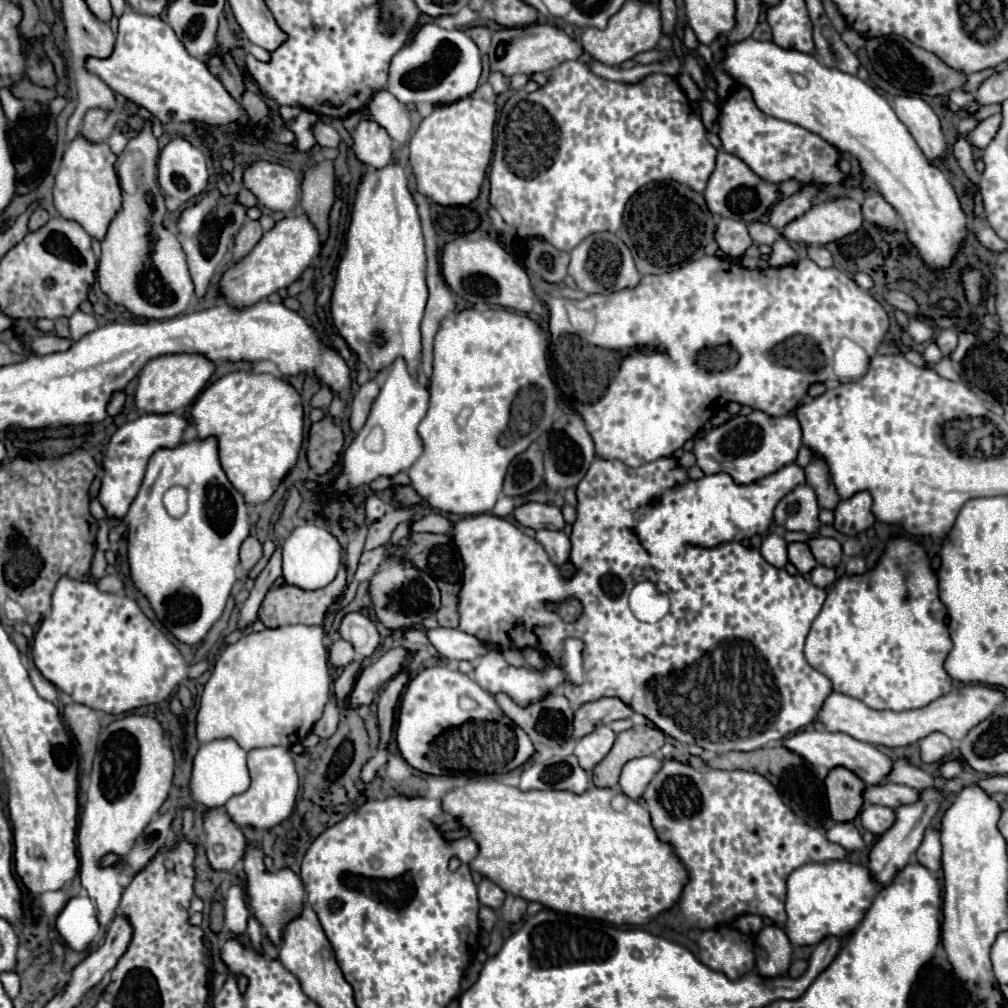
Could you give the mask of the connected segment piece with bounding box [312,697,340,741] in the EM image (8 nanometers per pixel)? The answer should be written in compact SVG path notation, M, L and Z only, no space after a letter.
M332 697L330 703L324 707L324 715L320 717L320 721L316 721L316 725L312 729L320 737L320 741L326 741L328 737L334 735L334 731L338 727L338 717L340 717L340 711L338 711L338 705Z

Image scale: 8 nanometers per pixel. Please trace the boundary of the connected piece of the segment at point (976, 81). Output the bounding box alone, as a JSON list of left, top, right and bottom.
[964,71,994,91]

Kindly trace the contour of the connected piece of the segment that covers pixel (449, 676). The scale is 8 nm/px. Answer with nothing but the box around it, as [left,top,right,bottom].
[396,667,534,779]

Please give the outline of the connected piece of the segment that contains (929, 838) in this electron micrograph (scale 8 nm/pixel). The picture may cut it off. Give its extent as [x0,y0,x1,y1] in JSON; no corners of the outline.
[916,825,942,873]

